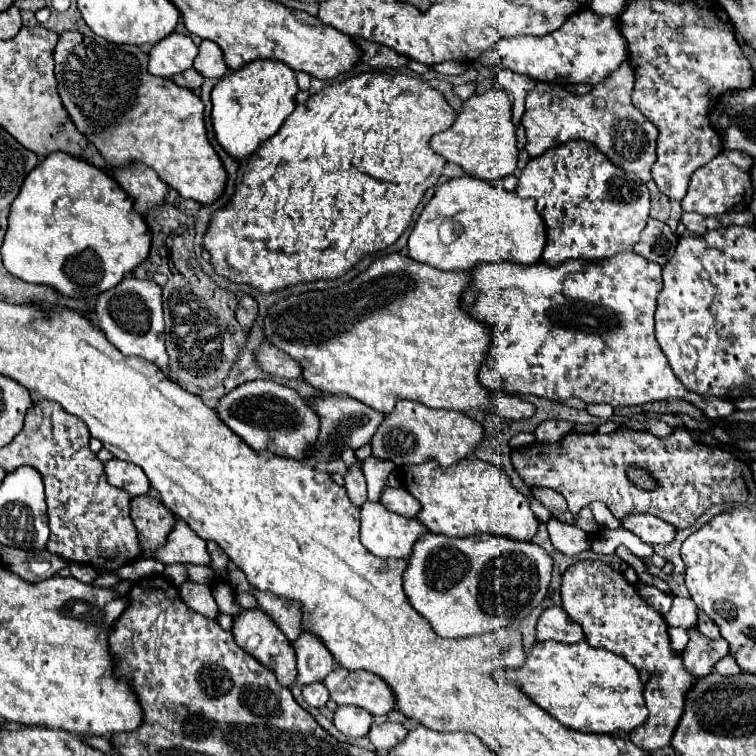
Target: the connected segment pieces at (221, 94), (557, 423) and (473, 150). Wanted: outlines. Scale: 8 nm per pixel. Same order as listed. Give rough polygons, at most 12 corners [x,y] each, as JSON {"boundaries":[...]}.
{"boundaries":[[[255,60],[211,92],[217,142],[237,162],[295,110],[295,72]],[[545,420],[537,426],[539,442],[555,444],[573,424],[565,420]],[[507,94],[463,102],[431,148],[465,174],[499,180],[517,168]]]}

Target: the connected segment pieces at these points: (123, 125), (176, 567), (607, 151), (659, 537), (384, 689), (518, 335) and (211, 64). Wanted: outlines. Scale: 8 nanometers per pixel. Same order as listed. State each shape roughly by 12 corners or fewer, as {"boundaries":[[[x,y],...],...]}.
{"boundaries":[[[59,34],[59,98],[107,164],[211,204],[203,102],[139,46]],[[183,564],[165,566],[163,574],[179,586],[187,580]],[[623,62],[589,94],[537,82],[521,124],[531,158],[569,140],[651,180],[657,128]],[[649,514],[625,518],[623,528],[645,544],[671,544],[677,528]],[[335,668],[323,684],[337,706],[385,716],[395,706],[373,672]],[[479,264],[479,382],[613,408],[689,392],[655,340],[659,264]],[[203,40],[195,68],[205,78],[227,72],[221,48]]]}

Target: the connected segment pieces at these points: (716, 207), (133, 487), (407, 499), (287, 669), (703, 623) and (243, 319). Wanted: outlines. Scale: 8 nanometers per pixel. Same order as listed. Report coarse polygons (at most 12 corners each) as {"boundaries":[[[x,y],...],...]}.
{"boundaries":[[[723,150],[691,176],[685,212],[745,210],[751,158]],[[105,462],[109,484],[131,498],[149,492],[147,476],[131,462]],[[385,486],[379,502],[415,518],[419,502],[403,488]],[[259,608],[233,622],[237,646],[295,684],[295,650]],[[699,610],[697,628],[703,636],[721,638],[717,624]],[[245,296],[237,320],[249,332],[257,320],[257,304]]]}

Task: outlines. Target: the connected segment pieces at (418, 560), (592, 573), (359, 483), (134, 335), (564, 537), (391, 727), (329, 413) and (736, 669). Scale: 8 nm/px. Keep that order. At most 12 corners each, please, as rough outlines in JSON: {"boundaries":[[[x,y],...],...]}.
{"boundaries":[[[495,534],[423,536],[403,588],[441,638],[511,626],[551,556]],[[599,560],[563,572],[561,602],[591,646],[649,672],[651,718],[631,732],[667,746],[689,674],[663,616]],[[363,462],[347,466],[343,480],[355,506],[367,502]],[[125,276],[95,322],[125,356],[167,374],[163,290]],[[547,522],[553,546],[567,556],[591,548],[593,538],[581,528]],[[377,722],[369,740],[377,752],[389,752],[407,738],[397,722]],[[347,396],[311,402],[321,418],[315,456],[371,442],[383,414]],[[731,655],[719,660],[715,669],[724,676],[738,675],[740,667]]]}

